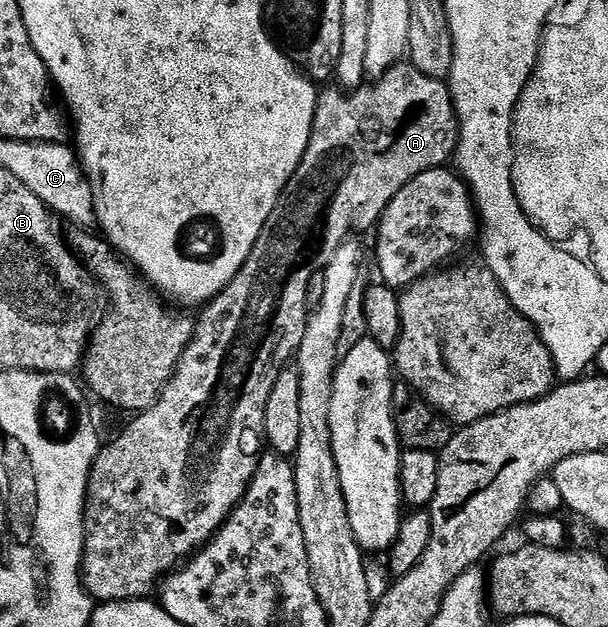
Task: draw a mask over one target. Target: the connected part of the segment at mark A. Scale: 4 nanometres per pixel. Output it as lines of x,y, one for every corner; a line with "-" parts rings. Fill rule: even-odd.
402,60
397,63
396,66
392,66
386,74
382,74
380,78
370,81
368,84
362,84
357,87
356,90
350,90
346,92
344,89
336,88
337,90
324,90
322,89
317,96
317,107
315,108
315,116
313,117
313,127
311,128
311,140
307,144
307,152
303,152
303,160
299,160
299,168
295,168
295,172
291,176
291,180
283,188
283,192
279,196
279,200
275,204
275,208
271,212
271,216
267,220
267,224
263,224
263,232
259,232
259,240
255,240
255,248
251,248
251,256
247,256
247,264
243,264
243,268
239,268
239,272
235,276
235,280
231,280
231,284
227,284
227,288
221,291
212,302
208,303
200,311
201,319
198,317
195,322
195,329
193,332
193,339
187,344
187,348
183,352
183,356
179,360
179,364
173,370
171,380
161,390
160,396
157,397
157,402
153,406
148,406
147,409
140,411
136,415
137,418
113,443
102,445
99,453
97,453
97,459
93,462
93,468
89,472
89,490
85,494
85,551
81,557
81,583
84,584
85,590
88,592
89,597
96,600
98,603
102,602
130,602
133,598
145,598
146,596
158,589
159,583
166,576
173,573
178,569
190,556
197,553
222,526
225,525
225,521
229,519
229,515
233,513
233,509
239,505
243,500
243,496
247,492
247,488
251,484
251,480
255,476
257,471
258,461
263,453
263,435
265,429
263,428
263,416
267,412
267,399
271,396
271,388
275,388
275,380
279,380
279,376
285,369
294,361
299,344
303,340
303,332
305,331
305,323
309,321
309,315
311,308
307,304
307,288
311,284
311,276
322,273
325,269
325,265
331,260
331,256
335,256
335,248
339,248
339,244
345,242
345,239
350,237
351,231
349,230
354,226
355,229
372,231
376,227
377,223
381,221
383,212
391,204
391,200
395,196
399,196
399,192
403,188
407,188
407,184
411,184
411,180
415,180
415,176
419,176
423,172
428,170
440,170
446,165
445,162
454,157
457,152
457,131
459,129
457,125
457,109
453,106
453,98
449,94
448,85
440,78
432,78
431,76
424,75
423,72
416,70
408,61

